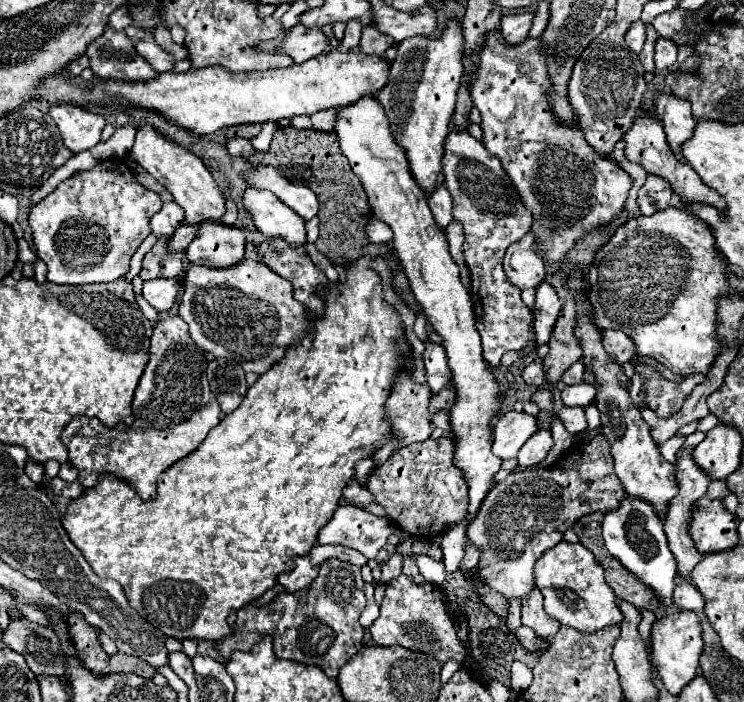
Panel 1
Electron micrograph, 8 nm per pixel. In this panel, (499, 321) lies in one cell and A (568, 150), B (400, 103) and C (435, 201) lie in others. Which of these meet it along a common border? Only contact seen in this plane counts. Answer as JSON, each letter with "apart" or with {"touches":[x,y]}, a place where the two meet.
{"A":{"touches":[511,182]},"B":{"touches":[443,154]},"C":{"touches":[451,198]}}

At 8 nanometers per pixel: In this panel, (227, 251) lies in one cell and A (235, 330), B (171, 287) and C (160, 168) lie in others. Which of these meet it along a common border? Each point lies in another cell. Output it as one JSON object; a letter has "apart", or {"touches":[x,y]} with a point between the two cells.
{"A":{"touches":[215,268]},"B":"apart","C":{"touches":[207,220]}}

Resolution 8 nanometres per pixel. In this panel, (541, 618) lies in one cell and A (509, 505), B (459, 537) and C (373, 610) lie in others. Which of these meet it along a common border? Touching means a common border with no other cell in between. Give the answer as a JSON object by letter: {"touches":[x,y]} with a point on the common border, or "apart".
{"A":{"touches":[529,593]},"B":"apart","C":"apart"}

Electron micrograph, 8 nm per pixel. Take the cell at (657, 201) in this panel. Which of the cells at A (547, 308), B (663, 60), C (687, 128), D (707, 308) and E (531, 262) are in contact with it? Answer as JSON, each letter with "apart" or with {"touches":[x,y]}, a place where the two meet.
{"A":"apart","B":"apart","C":"apart","D":{"touches":[657,211]},"E":"apart"}

